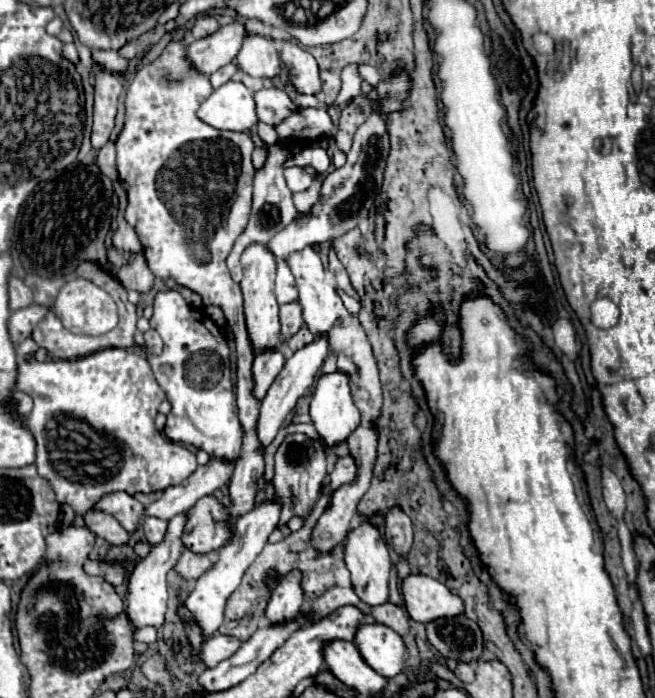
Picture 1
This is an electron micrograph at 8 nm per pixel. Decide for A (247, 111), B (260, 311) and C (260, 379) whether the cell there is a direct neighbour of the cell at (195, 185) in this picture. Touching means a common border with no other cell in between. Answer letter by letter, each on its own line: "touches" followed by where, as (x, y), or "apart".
A: touches (208, 123)
B: touches (244, 318)
C: touches (252, 380)

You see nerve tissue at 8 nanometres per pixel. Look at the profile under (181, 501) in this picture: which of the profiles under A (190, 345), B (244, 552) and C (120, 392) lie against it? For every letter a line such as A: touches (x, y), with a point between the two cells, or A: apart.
A: touches (223, 459)
B: apart
C: touches (183, 480)

